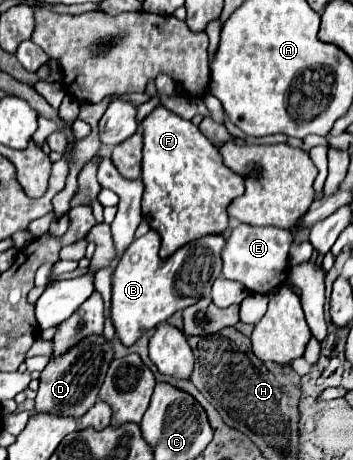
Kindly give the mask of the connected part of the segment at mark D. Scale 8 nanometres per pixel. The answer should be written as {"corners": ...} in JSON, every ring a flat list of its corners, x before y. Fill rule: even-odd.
{"corners":[[92,334,72,348,68,348,64,354,54,354,54,340,36,340,32,348,26,352,26,358,32,356,48,356,50,362,42,370,40,376,40,388,36,396,36,406,34,414,56,414,56,416,68,416,68,418,82,418,96,402,98,402,98,392,104,382,106,370,114,358,114,348,112,344,100,334]]}

